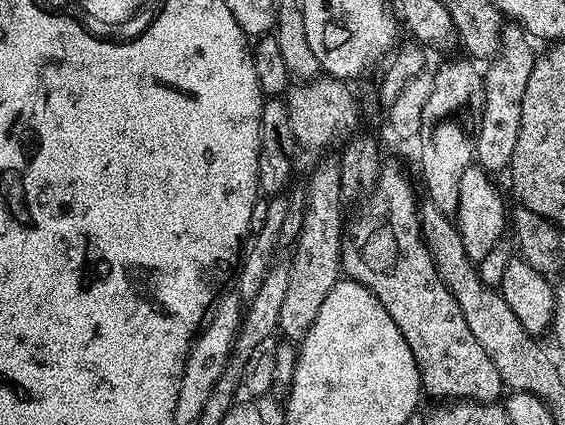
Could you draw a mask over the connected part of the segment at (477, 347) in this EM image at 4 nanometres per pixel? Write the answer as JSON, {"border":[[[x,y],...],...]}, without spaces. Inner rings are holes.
{"border":[[[382,167],[377,187],[361,205],[361,216],[355,217],[350,224],[348,221],[347,231],[341,242],[341,270],[348,279],[369,288],[371,294],[375,294],[379,302],[383,302],[383,310],[391,314],[395,326],[399,326],[399,334],[403,334],[407,346],[411,346],[411,354],[421,371],[422,389],[428,395],[430,392],[433,396],[442,396],[442,401],[445,402],[471,400],[479,404],[491,404],[500,401],[503,385],[499,372],[487,356],[486,350],[483,350],[483,346],[471,334],[459,303],[444,284],[428,252],[421,234],[419,199],[417,200],[412,182],[399,169]]]}

